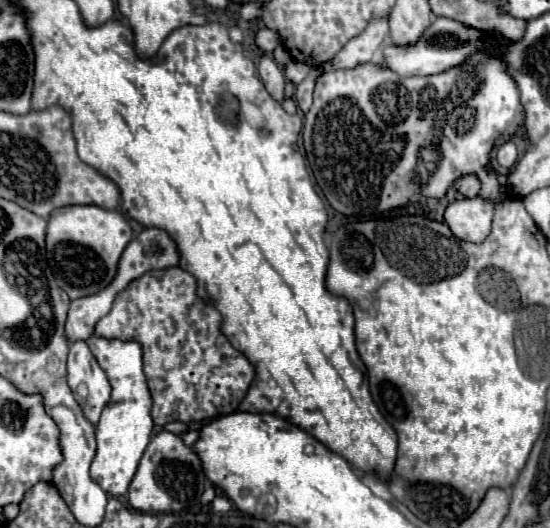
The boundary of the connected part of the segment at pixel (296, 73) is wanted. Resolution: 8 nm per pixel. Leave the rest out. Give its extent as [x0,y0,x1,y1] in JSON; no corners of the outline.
[284,61,312,85]

